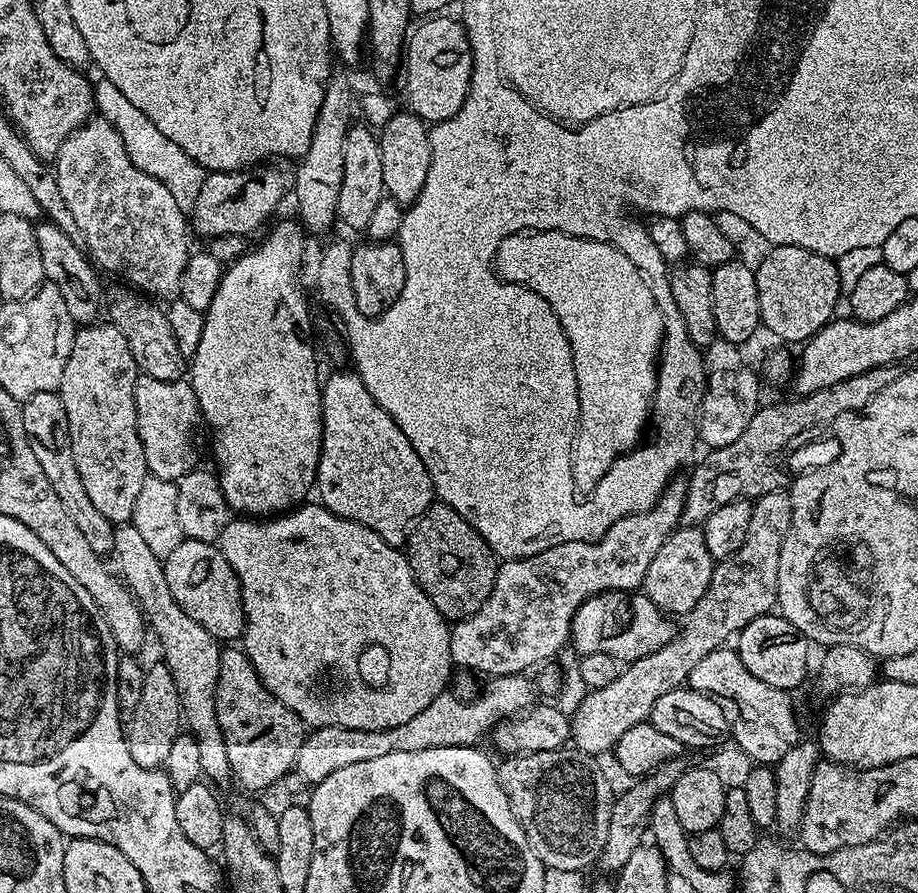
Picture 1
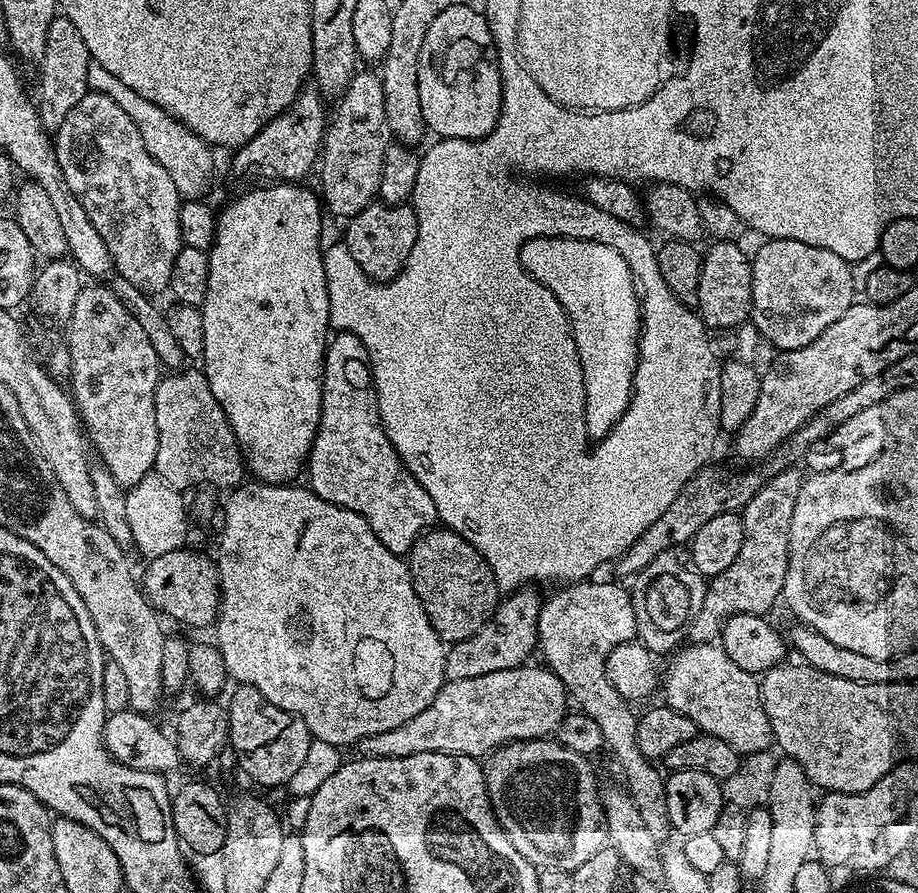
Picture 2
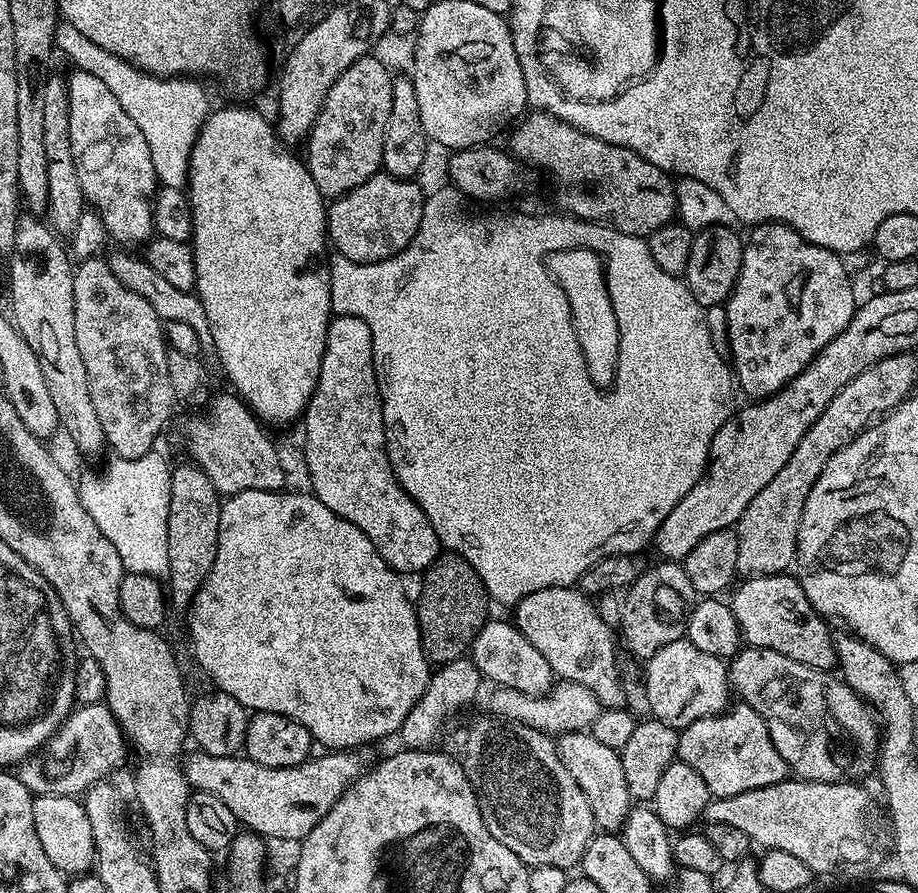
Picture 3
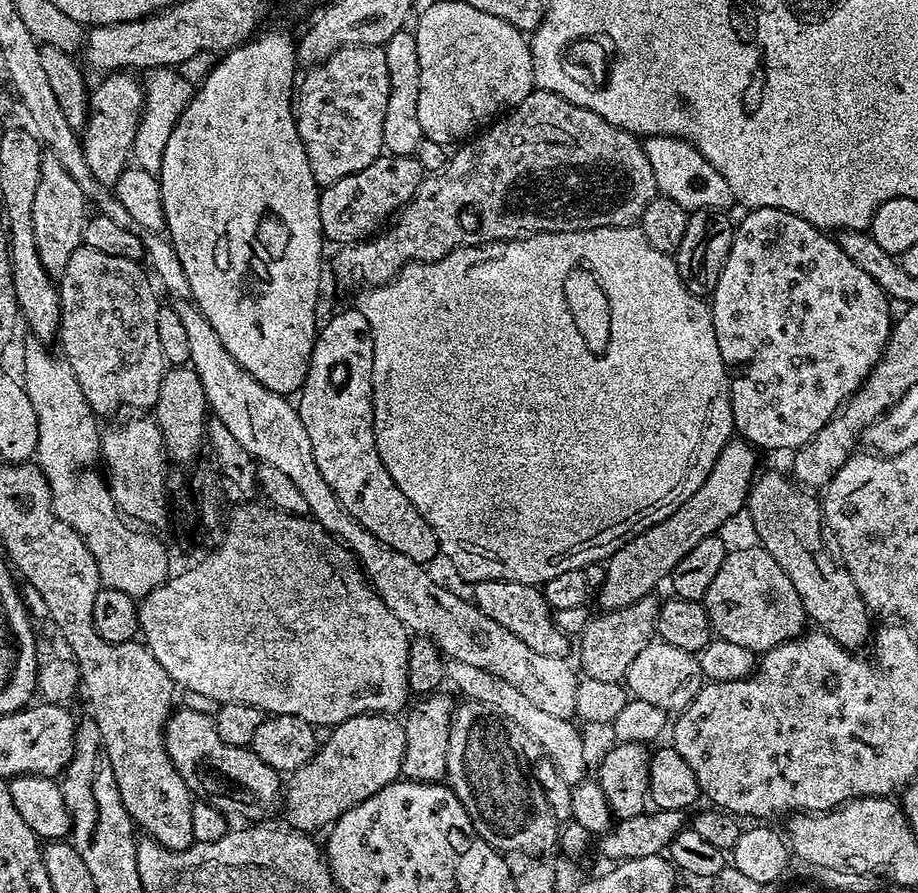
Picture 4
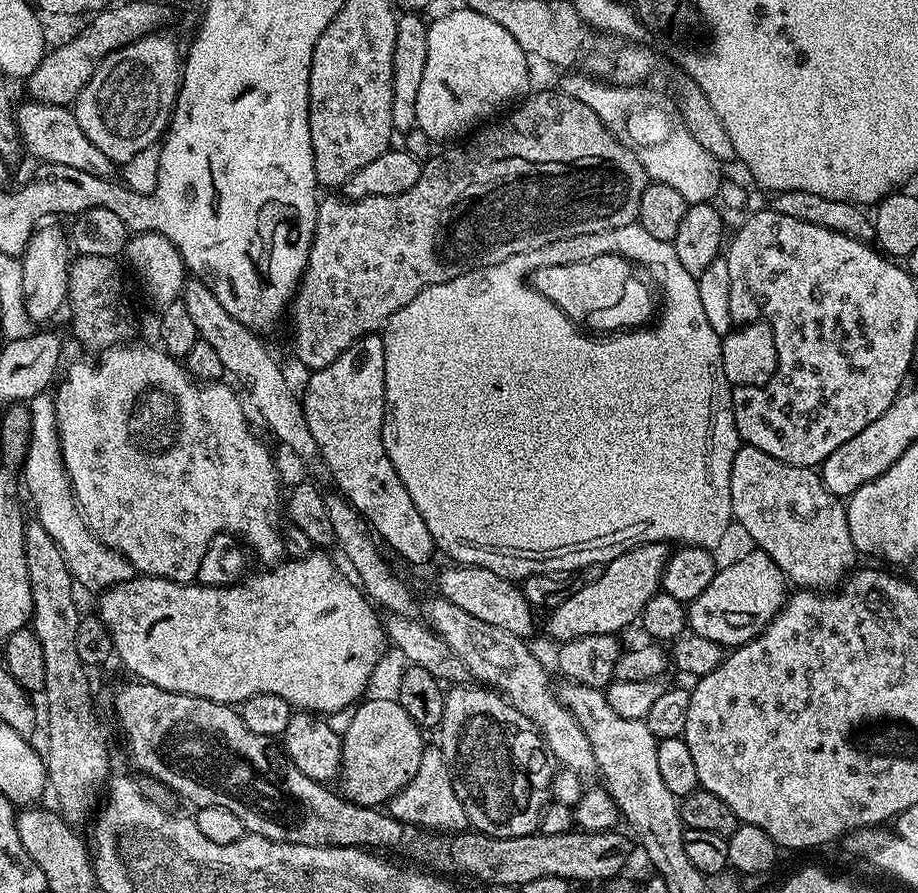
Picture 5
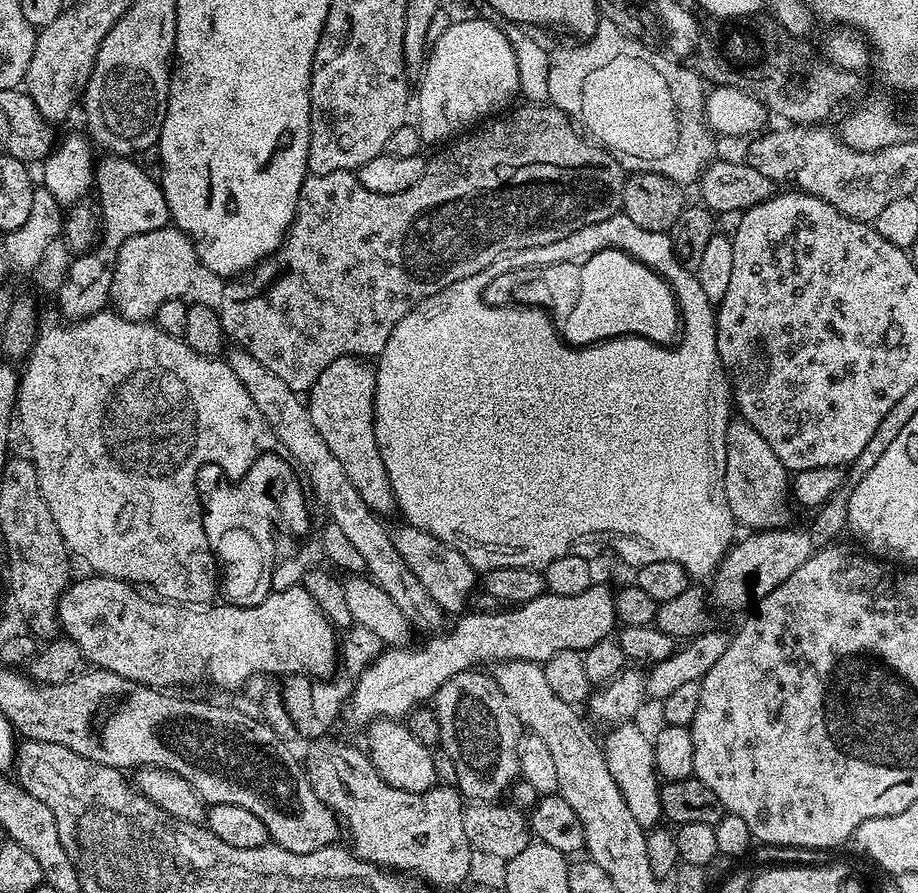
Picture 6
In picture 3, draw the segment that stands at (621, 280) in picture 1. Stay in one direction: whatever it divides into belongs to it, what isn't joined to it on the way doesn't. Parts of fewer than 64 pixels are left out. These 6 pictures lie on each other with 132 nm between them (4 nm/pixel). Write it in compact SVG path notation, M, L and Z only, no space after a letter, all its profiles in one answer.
M575 248L552 251L546 263L548 273L556 279L558 286L562 286L566 302L570 302L574 330L578 334L578 346L582 346L586 370L590 370L590 378L597 388L607 389L616 380L622 324L616 321L616 308L612 305L614 296L608 291L604 277L604 261L599 254L588 248Z

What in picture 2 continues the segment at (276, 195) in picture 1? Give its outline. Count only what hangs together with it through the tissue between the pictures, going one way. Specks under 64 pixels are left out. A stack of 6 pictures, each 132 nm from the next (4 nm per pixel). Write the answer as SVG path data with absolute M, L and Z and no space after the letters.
M301 91L287 112L275 116L258 130L258 134L254 134L254 138L235 149L232 164L242 179L252 180L248 182L300 182L311 168L313 171L317 167L320 149L324 147L326 101L319 91L308 91Z

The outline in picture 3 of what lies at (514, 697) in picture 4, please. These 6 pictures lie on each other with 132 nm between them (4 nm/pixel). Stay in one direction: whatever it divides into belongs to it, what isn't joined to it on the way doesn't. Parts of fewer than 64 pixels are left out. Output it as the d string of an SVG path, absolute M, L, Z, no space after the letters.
M589 731L564 732L557 739L557 748L563 764L567 766L574 782L587 796L597 827L607 833L615 833L632 809L632 799L623 773L619 751L598 742Z

